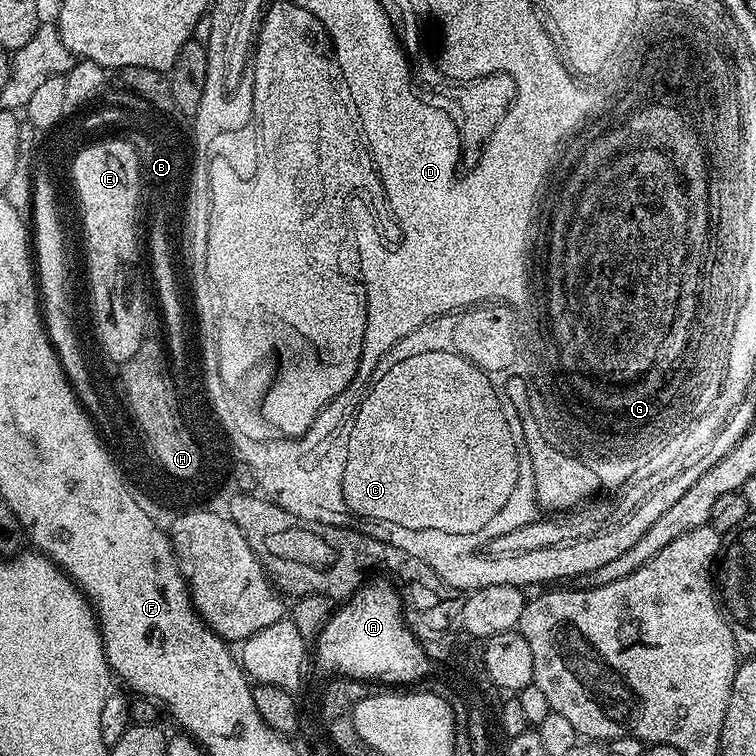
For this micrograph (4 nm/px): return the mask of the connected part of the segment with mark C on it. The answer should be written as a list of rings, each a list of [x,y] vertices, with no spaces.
[[[416,356],[416,360],[404,360],[400,368],[392,368],[392,372],[388,372],[388,376],[384,376],[384,380],[376,384],[376,392],[365,397],[368,404],[364,404],[364,408],[357,408],[360,420],[356,420],[356,432],[352,432],[352,452],[348,456],[345,476],[345,492],[353,508],[360,509],[360,512],[367,513],[382,523],[396,520],[396,524],[412,524],[412,528],[452,528],[452,532],[470,532],[481,528],[488,517],[504,504],[505,497],[511,494],[516,473],[514,430],[509,417],[507,420],[504,414],[503,401],[492,396],[488,380],[484,380],[484,376],[480,376],[480,372],[472,368],[472,364],[456,360],[456,356]]]

